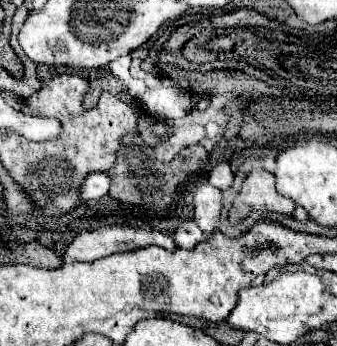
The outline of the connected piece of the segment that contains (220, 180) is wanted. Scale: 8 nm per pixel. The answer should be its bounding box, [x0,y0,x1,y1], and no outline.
[209,163,233,191]

